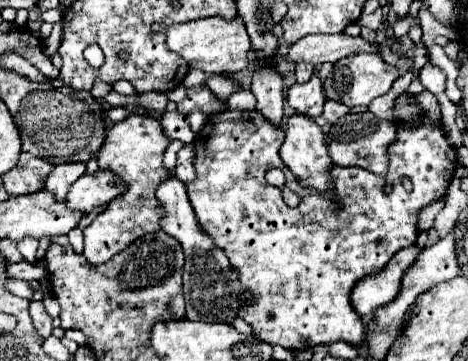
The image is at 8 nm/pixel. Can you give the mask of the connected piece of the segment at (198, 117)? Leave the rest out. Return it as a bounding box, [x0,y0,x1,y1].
[188,110,207,134]

